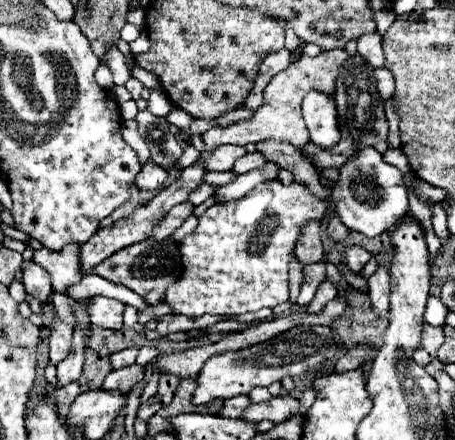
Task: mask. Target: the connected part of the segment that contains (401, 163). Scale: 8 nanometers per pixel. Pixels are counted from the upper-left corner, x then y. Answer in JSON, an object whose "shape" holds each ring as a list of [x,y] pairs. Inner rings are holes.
{"shape":[[[396,148],[396,150],[386,150],[386,152],[384,152],[384,160],[386,160],[388,164],[396,166],[402,174],[408,174],[408,172],[410,172],[410,164],[408,164],[408,160],[404,158],[404,152],[402,152],[400,148]]]}

